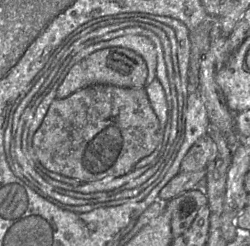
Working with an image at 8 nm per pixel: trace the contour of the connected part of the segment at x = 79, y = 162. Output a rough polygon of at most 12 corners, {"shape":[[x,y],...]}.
{"shape":[[145,88],[55,98],[32,135],[45,169],[87,183],[150,164]]}

